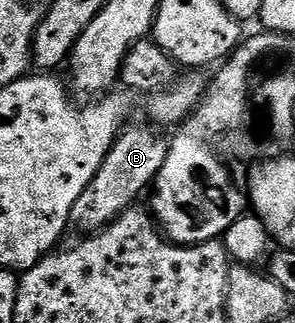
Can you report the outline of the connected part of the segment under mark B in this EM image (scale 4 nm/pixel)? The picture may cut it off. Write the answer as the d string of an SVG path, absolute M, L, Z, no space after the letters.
M149 122L134 123L122 128L117 141L110 152L104 157L96 177L86 186L84 193L76 201L72 212L73 222L83 227L83 232L93 233L113 223L118 216L123 215L127 208L133 206L138 194L149 188L160 173L164 161L170 152L169 142L161 139L155 128Z

